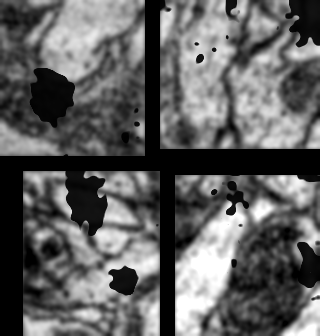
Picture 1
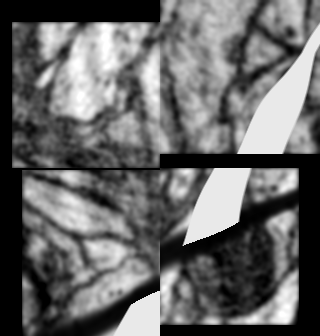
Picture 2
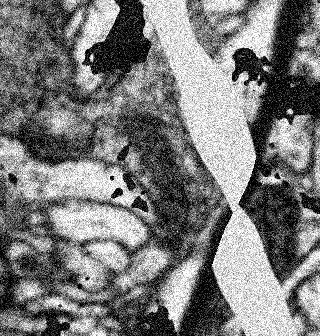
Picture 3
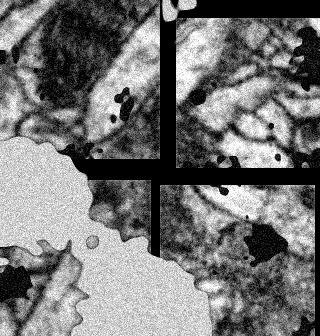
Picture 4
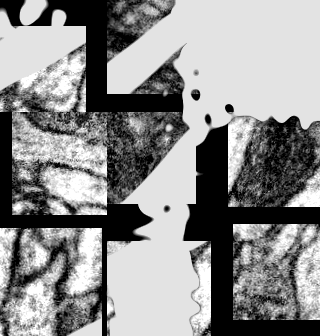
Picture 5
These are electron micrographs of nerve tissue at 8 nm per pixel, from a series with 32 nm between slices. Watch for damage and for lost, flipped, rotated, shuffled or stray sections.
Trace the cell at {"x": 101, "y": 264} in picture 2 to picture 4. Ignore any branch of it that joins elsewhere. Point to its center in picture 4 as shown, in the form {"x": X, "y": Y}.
{"x": 247, "y": 123}

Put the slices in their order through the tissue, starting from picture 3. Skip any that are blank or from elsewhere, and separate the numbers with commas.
3, 4, 5, 1, 2

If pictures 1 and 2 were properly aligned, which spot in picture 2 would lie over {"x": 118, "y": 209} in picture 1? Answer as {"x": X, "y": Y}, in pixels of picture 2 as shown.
{"x": 122, "y": 225}

